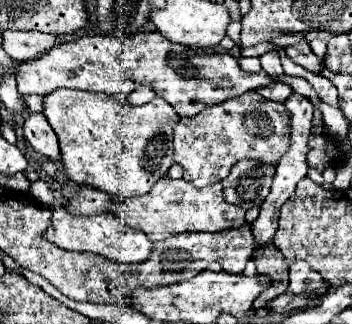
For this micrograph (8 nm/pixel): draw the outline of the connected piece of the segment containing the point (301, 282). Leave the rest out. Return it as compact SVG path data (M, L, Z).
M294 261L288 271L290 271L290 285L288 285L290 293L296 293L296 295L308 293L308 295L322 297L324 293L330 291L330 287L320 277L320 273L310 269L306 261Z

